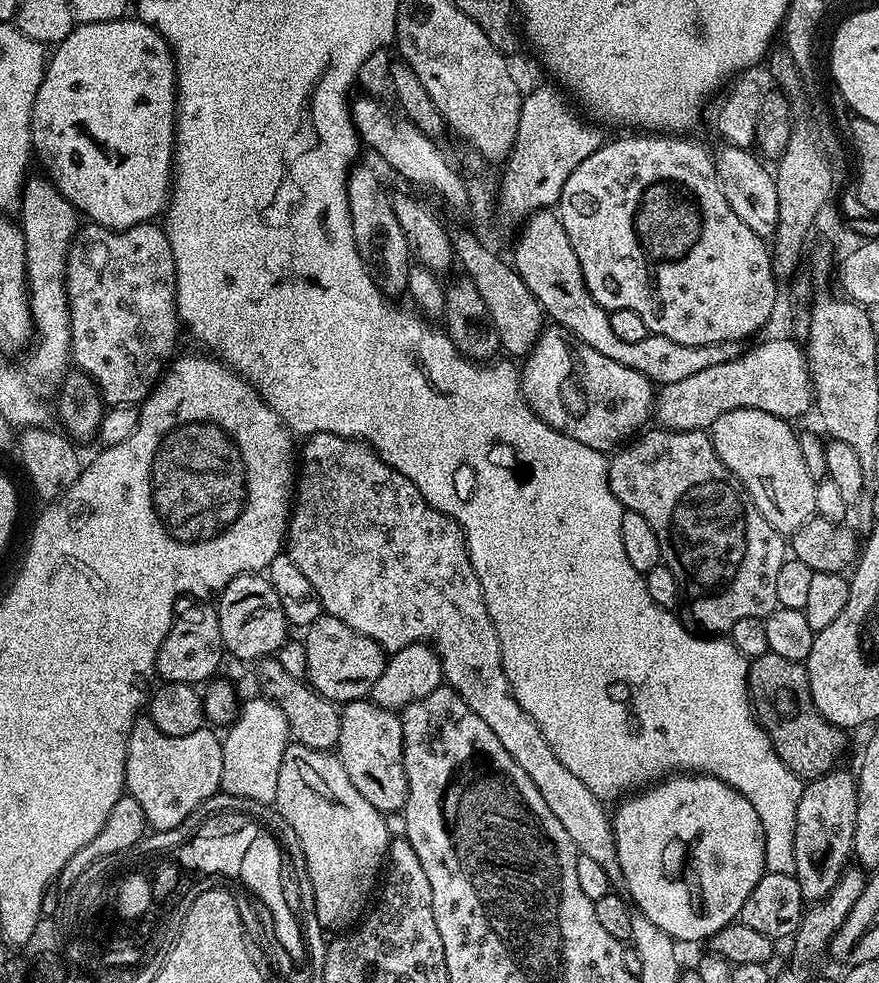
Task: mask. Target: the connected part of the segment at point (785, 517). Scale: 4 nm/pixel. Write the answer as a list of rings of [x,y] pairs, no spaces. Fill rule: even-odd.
[[[739,408],[719,416],[710,429],[712,445],[726,470],[742,482],[762,518],[766,518],[766,522],[781,534],[797,532],[816,515],[818,481],[810,478],[810,470],[806,470],[802,449],[798,447],[798,432],[792,427],[789,421],[766,414],[766,410]]]

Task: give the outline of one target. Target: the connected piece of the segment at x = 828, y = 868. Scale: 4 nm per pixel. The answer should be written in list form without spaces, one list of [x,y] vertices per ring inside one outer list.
[[[840,766],[816,780],[807,781],[798,802],[798,813],[800,822],[794,826],[795,878],[805,901],[825,900],[830,890],[834,890],[844,869],[849,867],[853,855],[856,776]]]

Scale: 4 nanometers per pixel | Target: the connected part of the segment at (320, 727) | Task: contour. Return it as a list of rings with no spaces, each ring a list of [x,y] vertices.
[[[265,658],[255,665],[256,676],[260,679],[259,691],[272,700],[286,714],[291,739],[302,746],[310,746],[319,752],[332,752],[340,733],[340,708],[322,694],[312,691],[304,680],[294,678],[283,668],[278,658]]]

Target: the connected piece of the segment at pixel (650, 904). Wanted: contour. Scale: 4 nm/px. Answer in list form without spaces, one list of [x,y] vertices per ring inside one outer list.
[[[703,774],[669,775],[651,786],[629,795],[624,802],[625,804],[611,817],[612,832],[616,836],[616,853],[618,854],[622,884],[628,887],[627,895],[630,897],[631,903],[638,909],[639,915],[650,918],[650,922],[654,922],[654,926],[658,926],[658,930],[666,930],[666,934],[670,934],[677,942],[683,942],[683,940],[707,941],[715,932],[722,930],[727,924],[733,923],[739,917],[742,902],[746,902],[746,898],[750,898],[750,890],[754,890],[754,886],[758,886],[758,882],[764,877],[766,871],[766,841],[762,822],[758,818],[758,810],[754,810],[754,806],[750,806],[750,802],[746,798],[742,798],[742,794],[738,794],[738,790],[726,786],[726,782]]]

